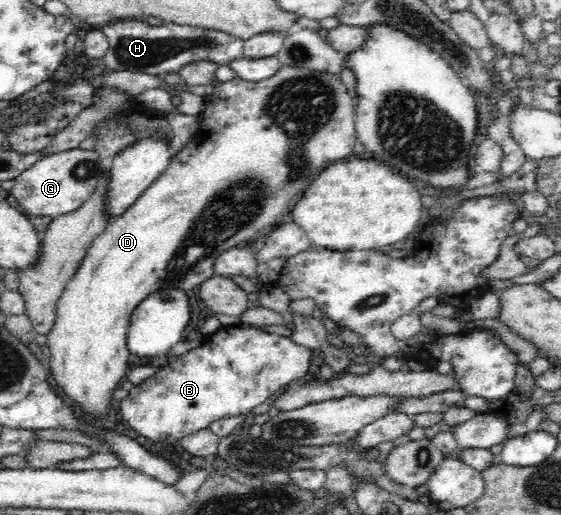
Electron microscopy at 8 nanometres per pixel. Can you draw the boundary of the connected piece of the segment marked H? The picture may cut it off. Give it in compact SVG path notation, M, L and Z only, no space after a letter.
M124 19L116 23L106 24L100 27L109 41L108 51L104 54L103 63L105 69L112 72L135 71L152 75L165 75L177 72L181 67L194 62L214 62L218 65L228 65L232 61L242 57L244 40L233 35L206 28L191 25L182 25L172 22L163 22L160 26L152 26L142 19Z

